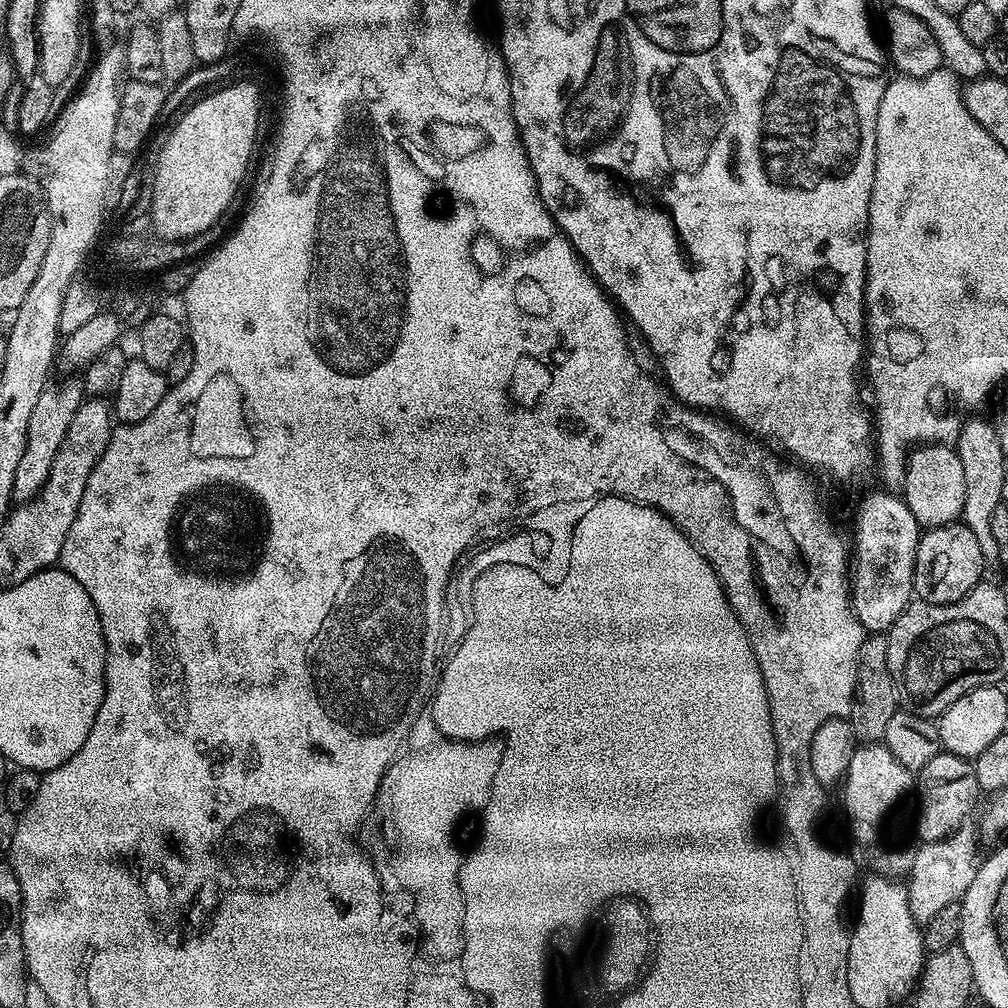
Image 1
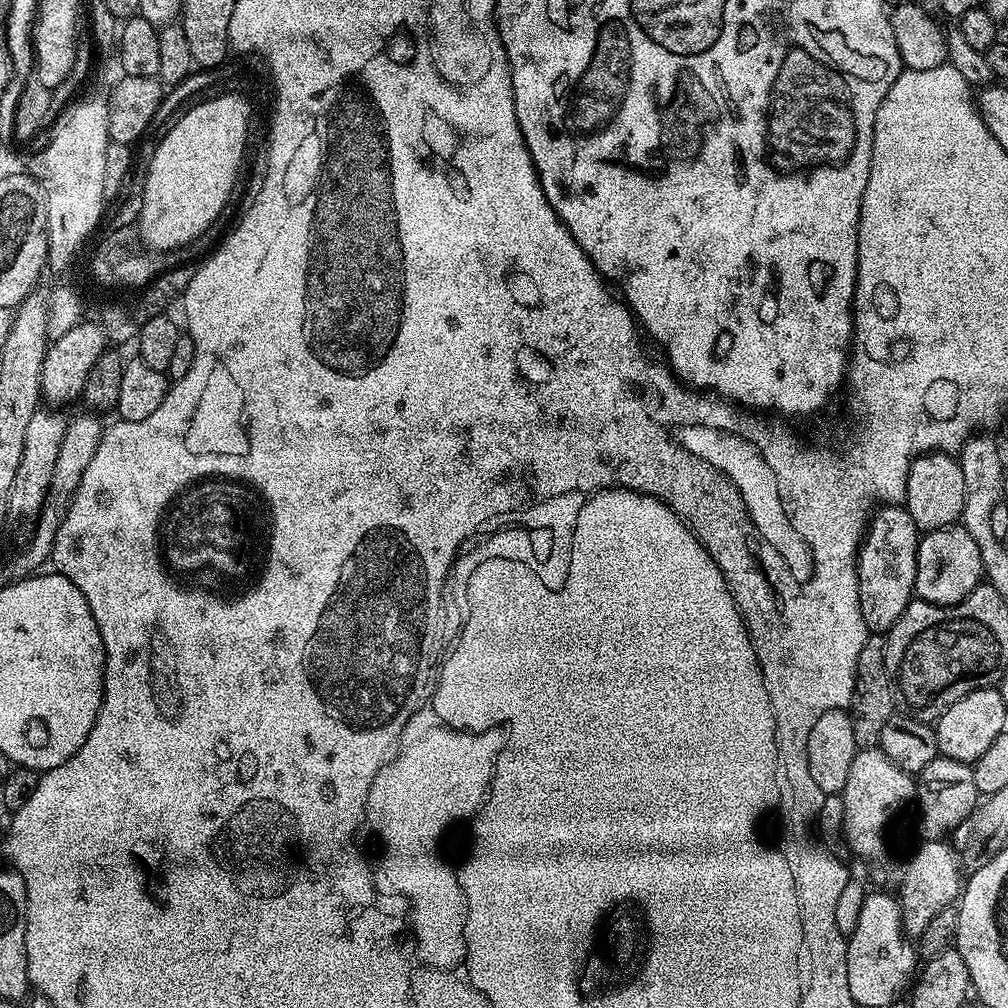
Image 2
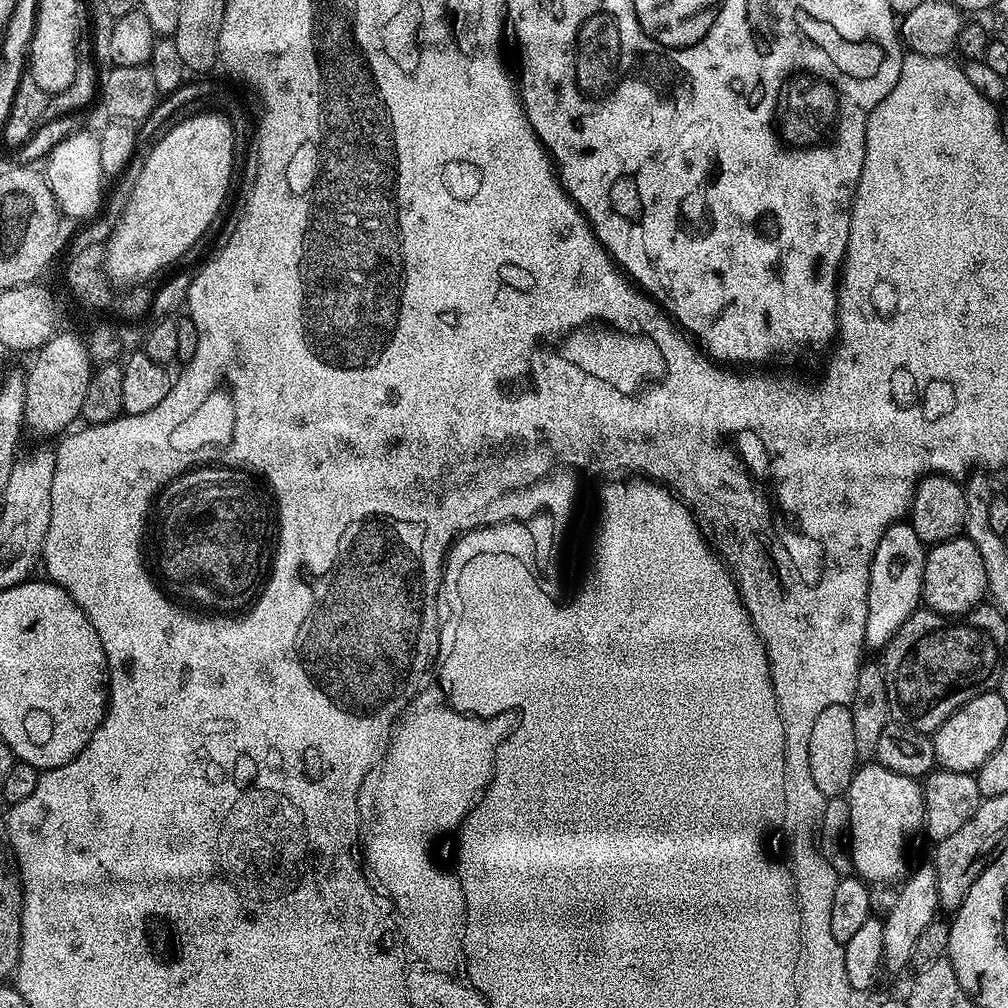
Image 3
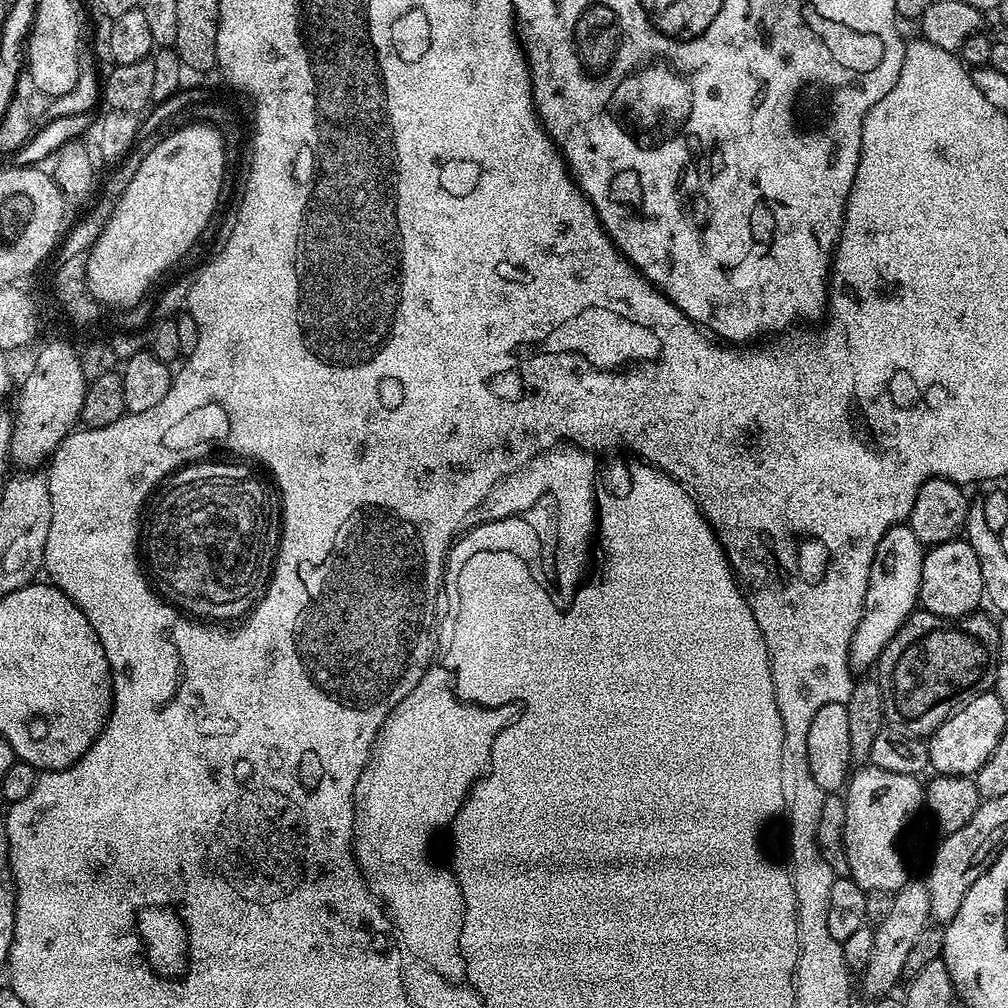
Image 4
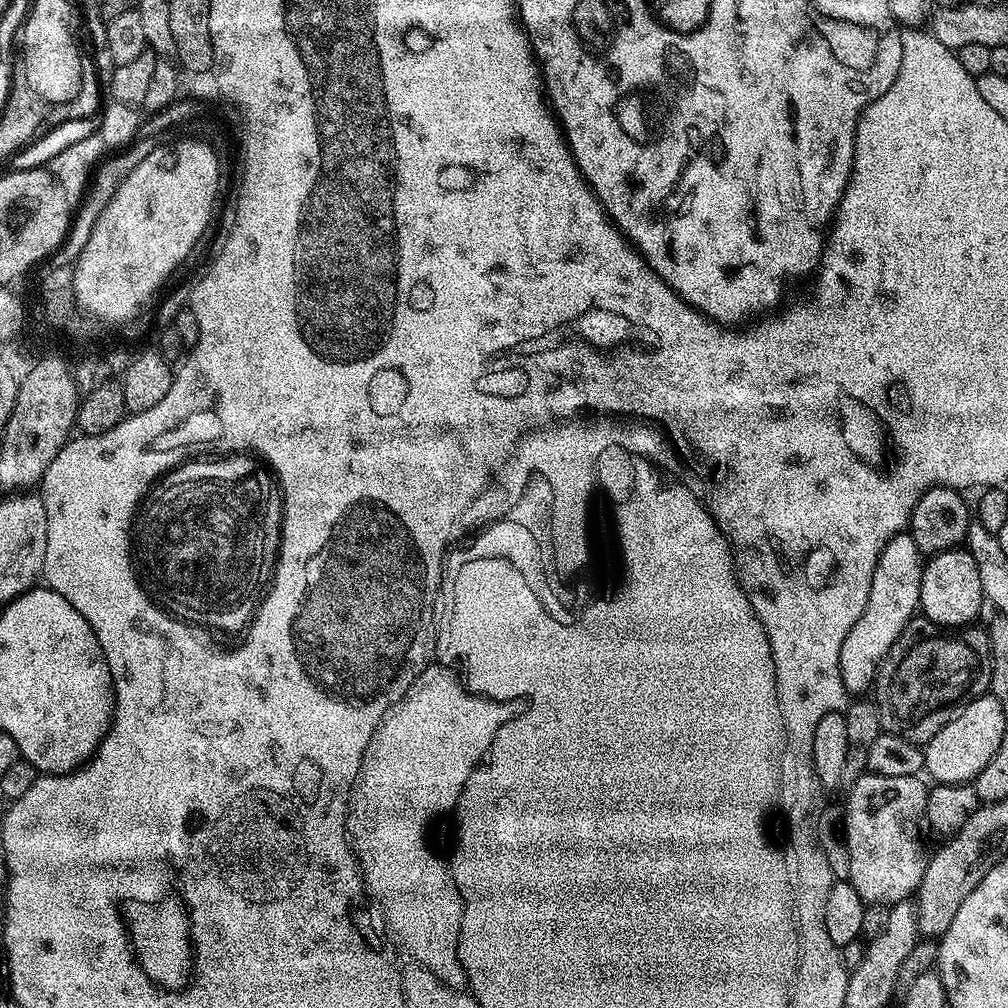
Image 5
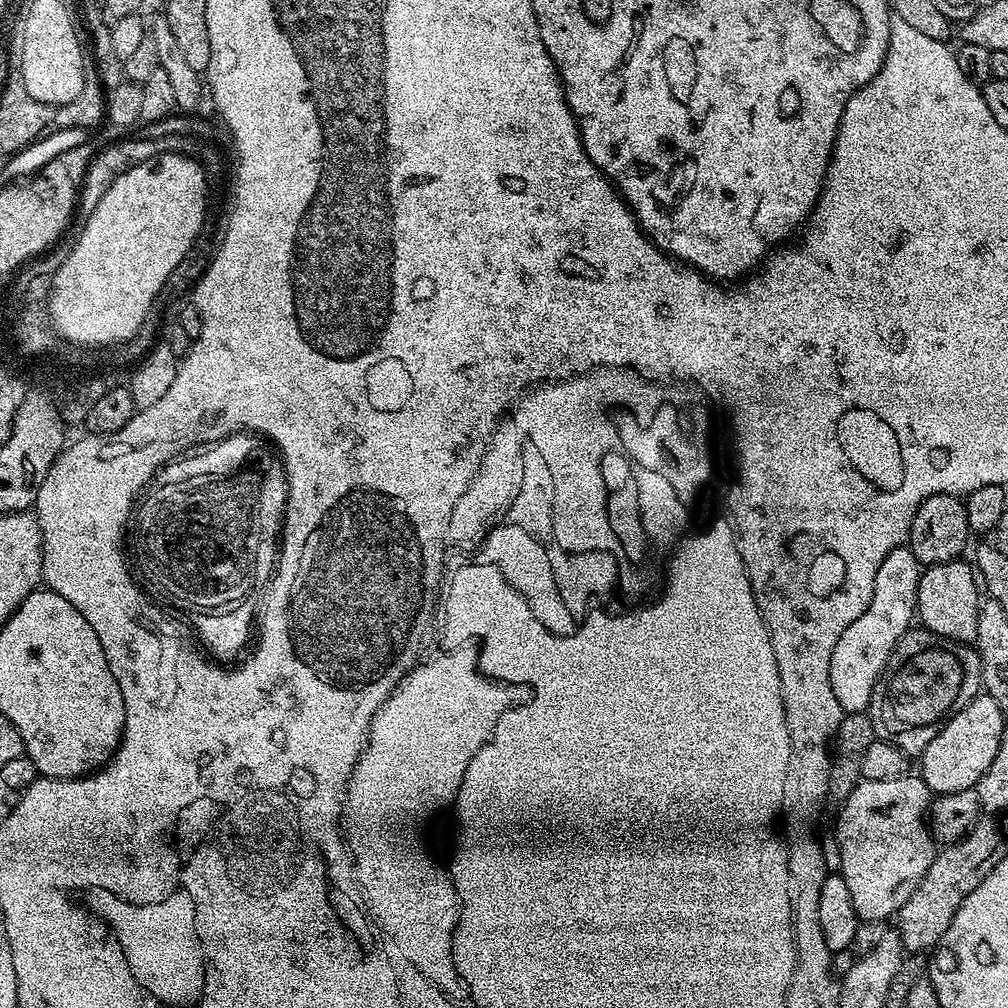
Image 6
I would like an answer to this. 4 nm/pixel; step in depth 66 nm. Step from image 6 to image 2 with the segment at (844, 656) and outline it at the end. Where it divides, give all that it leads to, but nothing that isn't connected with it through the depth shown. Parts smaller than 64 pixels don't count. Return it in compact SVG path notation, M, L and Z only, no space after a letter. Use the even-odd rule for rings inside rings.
M884 506L871 517L866 529L866 542L860 546L858 571L862 614L873 633L887 633L914 599L917 543L918 529L907 507Z

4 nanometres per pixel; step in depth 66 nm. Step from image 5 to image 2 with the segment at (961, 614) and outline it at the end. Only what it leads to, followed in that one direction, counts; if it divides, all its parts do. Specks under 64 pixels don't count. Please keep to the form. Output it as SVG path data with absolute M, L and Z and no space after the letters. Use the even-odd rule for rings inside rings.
M962 526L939 528L933 532L925 532L919 537L916 546L916 590L915 595L931 604L957 604L966 599L985 579L982 566L982 554L978 554L978 546L974 538Z

